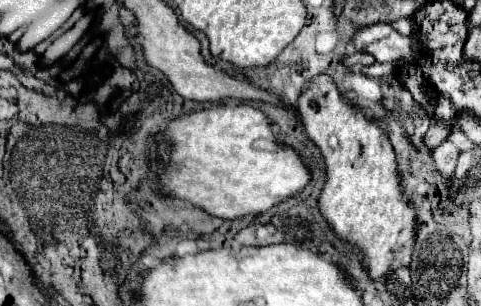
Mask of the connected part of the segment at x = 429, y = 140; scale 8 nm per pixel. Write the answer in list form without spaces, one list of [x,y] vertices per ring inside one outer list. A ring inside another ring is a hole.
[[[435,121],[429,127],[429,131],[425,133],[425,145],[427,145],[427,149],[431,149],[431,151],[437,149],[445,141],[445,137],[449,135],[449,131],[451,131],[451,125],[441,123],[441,121]]]

